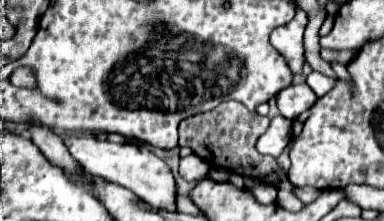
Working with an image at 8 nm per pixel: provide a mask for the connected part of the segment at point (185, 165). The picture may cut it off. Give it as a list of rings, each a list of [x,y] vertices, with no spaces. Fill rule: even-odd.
[[[193,153],[180,159],[179,175],[189,182],[198,180],[207,174],[209,169],[210,164]]]

